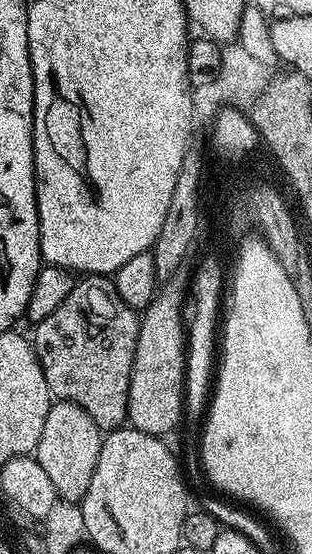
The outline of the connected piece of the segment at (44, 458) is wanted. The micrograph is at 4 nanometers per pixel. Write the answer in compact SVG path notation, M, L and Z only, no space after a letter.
M57 401L47 413L47 421L43 424L43 437L39 437L39 445L35 458L43 470L53 476L53 482L60 491L69 498L83 498L87 493L87 485L91 485L91 477L95 473L95 465L99 461L99 449L103 438L102 428L87 417L87 413L79 405Z

